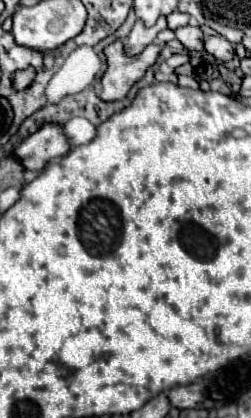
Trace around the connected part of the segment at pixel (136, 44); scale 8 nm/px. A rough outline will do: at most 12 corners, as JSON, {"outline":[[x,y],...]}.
{"outline":[[159,18],[151,28],[137,20],[125,40],[125,54],[135,56],[167,28],[167,20]]}

